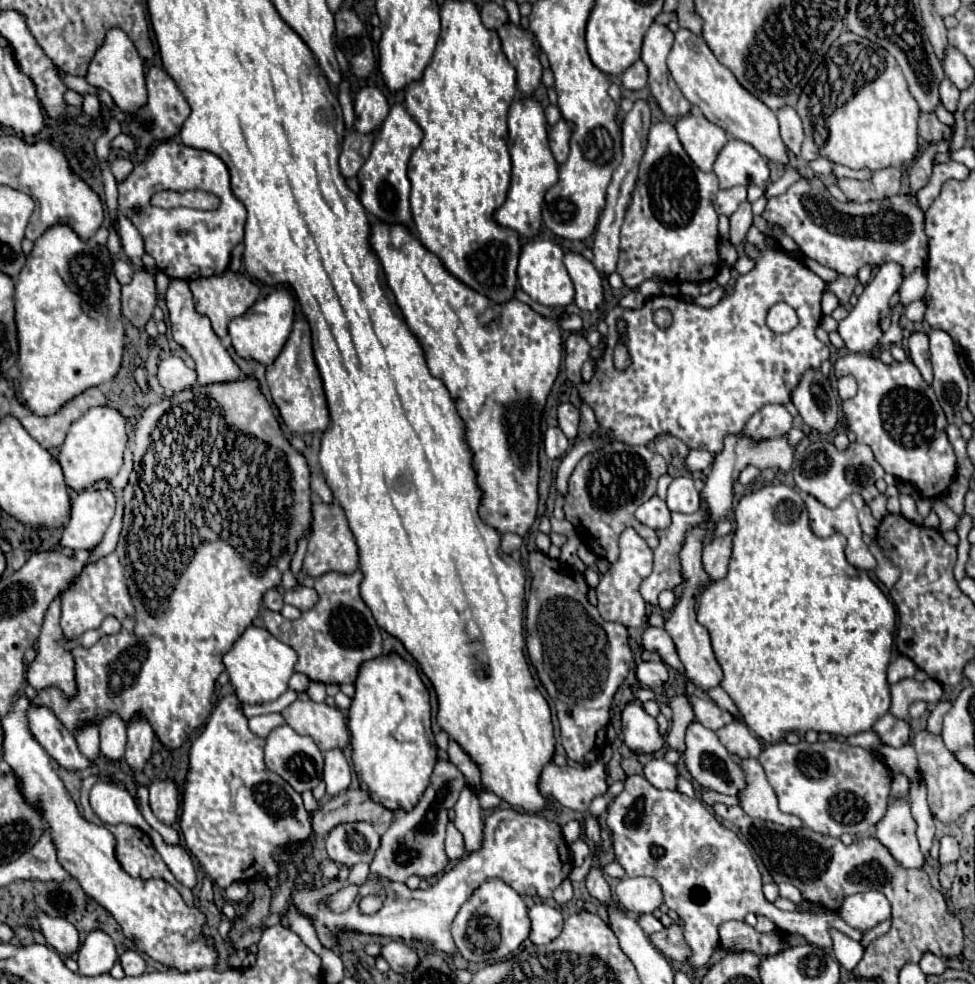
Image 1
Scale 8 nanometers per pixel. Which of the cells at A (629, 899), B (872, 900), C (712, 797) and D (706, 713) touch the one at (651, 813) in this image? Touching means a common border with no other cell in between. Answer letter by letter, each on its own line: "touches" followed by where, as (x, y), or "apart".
A: touches (654, 879)
B: touches (847, 923)
C: touches (703, 802)
D: apart

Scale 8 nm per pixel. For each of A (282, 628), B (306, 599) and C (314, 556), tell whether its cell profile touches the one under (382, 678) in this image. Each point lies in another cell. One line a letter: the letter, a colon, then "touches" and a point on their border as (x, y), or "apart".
A: touches (364, 662)
B: apart
C: apart

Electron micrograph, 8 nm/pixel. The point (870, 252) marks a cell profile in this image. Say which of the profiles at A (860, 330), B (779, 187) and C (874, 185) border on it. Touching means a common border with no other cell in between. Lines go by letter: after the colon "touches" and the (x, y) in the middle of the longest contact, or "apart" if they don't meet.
A: touches (896, 263)
B: touches (785, 191)
C: touches (880, 199)

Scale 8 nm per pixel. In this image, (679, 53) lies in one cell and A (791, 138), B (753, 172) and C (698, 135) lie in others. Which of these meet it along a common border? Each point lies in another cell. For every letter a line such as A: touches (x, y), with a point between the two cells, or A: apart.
A: touches (779, 132)
B: touches (752, 147)
C: touches (712, 122)

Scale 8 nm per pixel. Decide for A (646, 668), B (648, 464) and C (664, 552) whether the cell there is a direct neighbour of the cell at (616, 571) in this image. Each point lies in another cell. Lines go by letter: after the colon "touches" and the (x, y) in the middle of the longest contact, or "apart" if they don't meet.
A: apart
B: touches (619, 539)
C: touches (646, 577)

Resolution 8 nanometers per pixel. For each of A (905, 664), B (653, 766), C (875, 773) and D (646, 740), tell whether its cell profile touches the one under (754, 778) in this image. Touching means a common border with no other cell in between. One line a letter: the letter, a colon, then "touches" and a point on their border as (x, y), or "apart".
A: apart
B: apart
C: touches (775, 793)
D: apart

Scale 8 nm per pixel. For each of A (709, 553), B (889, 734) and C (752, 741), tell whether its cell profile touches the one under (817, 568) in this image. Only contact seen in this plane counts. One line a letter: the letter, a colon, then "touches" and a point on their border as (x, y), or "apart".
A: touches (729, 559)
B: touches (879, 719)
C: touches (751, 730)

